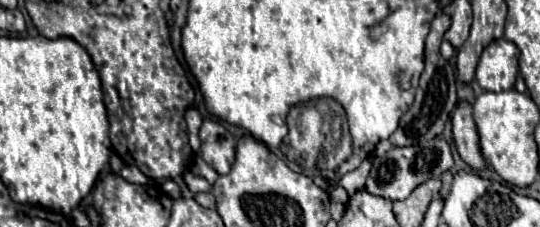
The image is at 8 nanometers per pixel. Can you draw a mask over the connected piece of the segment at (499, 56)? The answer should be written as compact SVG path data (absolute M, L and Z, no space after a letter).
M496 39L480 57L476 81L484 91L508 91L518 77L518 47L508 39Z

